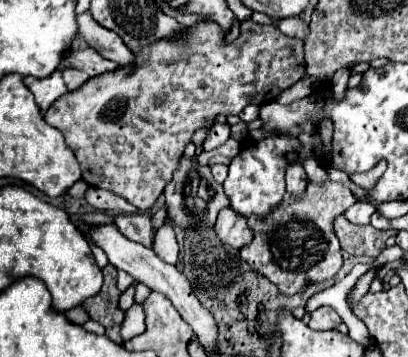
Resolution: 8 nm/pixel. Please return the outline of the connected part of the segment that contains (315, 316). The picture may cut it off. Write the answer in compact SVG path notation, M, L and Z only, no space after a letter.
M318 307L314 313L312 313L312 319L310 319L310 327L312 329L334 329L342 323L340 315L332 309L332 307Z

